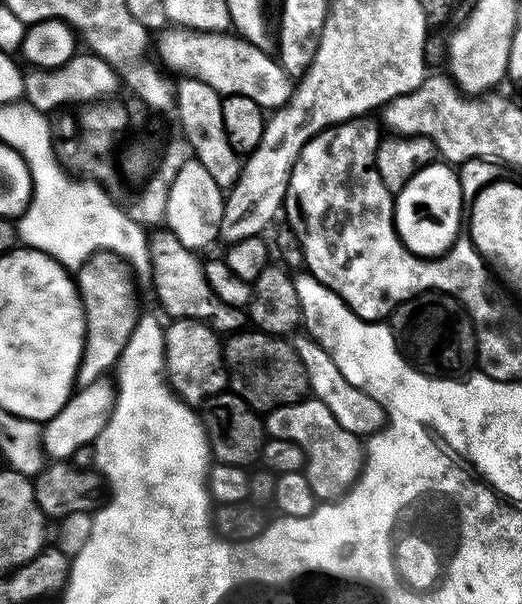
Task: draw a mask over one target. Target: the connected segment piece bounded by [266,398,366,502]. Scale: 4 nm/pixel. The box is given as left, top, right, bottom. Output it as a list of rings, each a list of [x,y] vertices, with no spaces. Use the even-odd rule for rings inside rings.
[[[304,398],[275,407],[266,418],[266,432],[271,439],[289,439],[307,456],[306,475],[317,501],[331,502],[352,489],[364,470],[365,445],[361,437],[342,426],[322,401]]]

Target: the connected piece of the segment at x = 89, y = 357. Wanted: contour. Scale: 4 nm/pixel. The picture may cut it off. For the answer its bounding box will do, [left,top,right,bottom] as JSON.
[78,252,142,388]

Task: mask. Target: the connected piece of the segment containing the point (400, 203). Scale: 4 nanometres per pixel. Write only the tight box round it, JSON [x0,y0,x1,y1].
[396,160,466,259]

